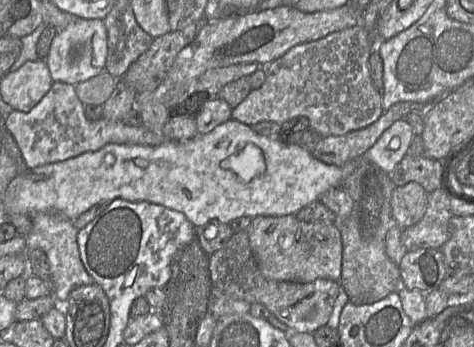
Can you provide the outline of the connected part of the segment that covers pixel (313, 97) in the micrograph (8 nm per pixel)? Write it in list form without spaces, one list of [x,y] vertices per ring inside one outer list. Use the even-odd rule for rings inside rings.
[[[355,25],[315,41],[298,44],[283,56],[264,66],[265,81],[258,89],[251,90],[247,97],[232,109],[231,119],[253,126],[259,122],[271,121],[281,125],[296,117],[309,120],[311,130],[322,137],[342,136],[350,131],[365,128],[384,112],[381,93],[375,88],[369,70],[370,34],[363,26]]]

